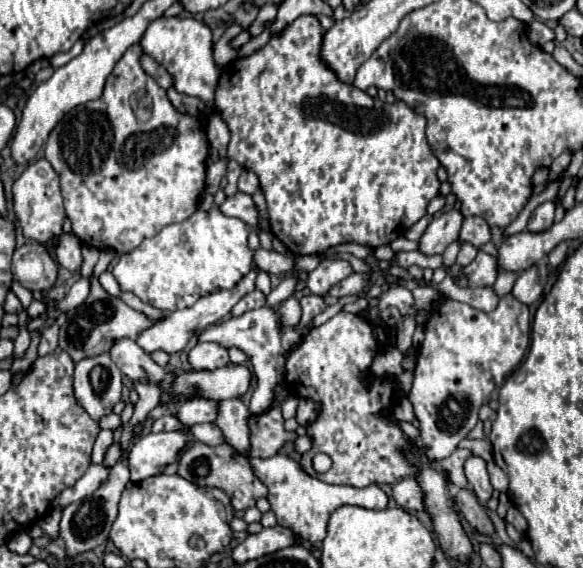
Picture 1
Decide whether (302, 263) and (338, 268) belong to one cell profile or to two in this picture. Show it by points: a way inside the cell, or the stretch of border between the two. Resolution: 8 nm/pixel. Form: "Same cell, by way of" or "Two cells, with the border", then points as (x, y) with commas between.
Two cells, with the border (308, 274), (313, 272), (313, 270), (315, 270), (315, 268), (317, 268), (317, 266), (319, 266), (319, 264), (324, 259), (327, 258)

